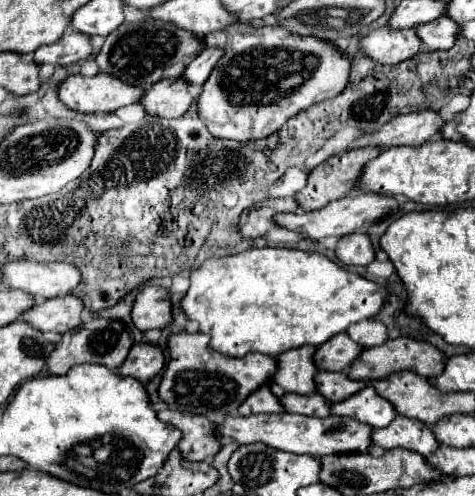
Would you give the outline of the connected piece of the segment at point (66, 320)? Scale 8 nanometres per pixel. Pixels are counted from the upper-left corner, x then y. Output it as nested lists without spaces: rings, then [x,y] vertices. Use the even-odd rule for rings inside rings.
[[[66,295],[66,297],[46,299],[42,305],[40,303],[34,305],[22,315],[22,319],[40,331],[68,333],[82,325],[82,317],[80,317],[82,311],[84,311],[82,299],[74,295]]]

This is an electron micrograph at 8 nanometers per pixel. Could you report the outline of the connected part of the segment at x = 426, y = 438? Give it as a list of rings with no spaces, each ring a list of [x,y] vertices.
[[[398,415],[388,427],[374,429],[372,441],[374,441],[374,445],[384,447],[384,449],[404,447],[404,449],[416,451],[424,457],[430,457],[440,445],[436,441],[432,429],[426,423],[404,417],[404,415]]]

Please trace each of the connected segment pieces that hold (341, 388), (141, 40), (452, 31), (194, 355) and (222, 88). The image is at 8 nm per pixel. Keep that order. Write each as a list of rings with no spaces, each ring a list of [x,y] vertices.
[[[318,371],[316,385],[318,385],[318,393],[328,397],[332,403],[338,403],[338,401],[344,401],[346,397],[358,393],[360,389],[364,389],[366,381],[354,381],[346,373]]]
[[[148,17],[126,21],[118,29],[114,29],[106,41],[104,47],[96,53],[96,63],[102,73],[114,75],[128,85],[136,87],[150,87],[154,81],[166,79],[166,77],[180,77],[182,69],[198,55],[202,49],[202,41],[198,41],[192,33],[186,33],[182,29],[174,29],[174,25],[166,25],[162,21],[150,21]]]
[[[438,17],[430,23],[424,23],[424,25],[418,25],[416,27],[416,35],[418,39],[430,49],[430,51],[436,51],[436,49],[450,49],[454,45],[454,39],[458,35],[458,25],[454,25],[454,21],[450,21],[448,17]]]
[[[176,333],[168,339],[168,345],[170,361],[158,389],[160,397],[178,411],[210,417],[214,423],[222,423],[228,415],[238,415],[238,407],[244,399],[266,385],[278,371],[278,361],[262,353],[234,359],[214,351],[210,347],[210,337],[204,333]]]
[[[234,23],[222,31],[208,33],[204,47],[218,47],[224,55],[216,61],[210,77],[198,97],[198,117],[212,135],[226,135],[234,141],[256,141],[276,133],[290,117],[306,111],[308,107],[338,95],[348,83],[350,61],[332,43],[318,41],[314,37],[298,37],[286,33],[282,27],[252,27],[250,23]]]

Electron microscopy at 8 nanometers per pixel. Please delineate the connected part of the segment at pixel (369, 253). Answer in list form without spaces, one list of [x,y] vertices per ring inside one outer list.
[[[356,231],[340,239],[336,255],[346,265],[368,265],[376,259],[376,249],[364,231]]]

